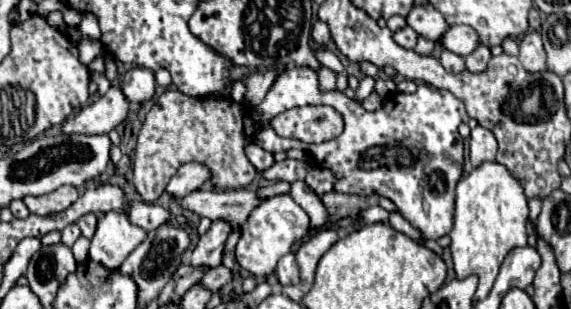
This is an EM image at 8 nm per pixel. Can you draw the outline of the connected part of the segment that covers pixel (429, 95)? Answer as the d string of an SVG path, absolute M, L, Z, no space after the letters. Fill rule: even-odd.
M292 67L286 69L272 85L272 89L266 93L264 101L252 109L252 119L258 125L254 133L254 141L270 151L288 151L288 149L302 149L308 155L312 153L314 161L328 167L336 169L336 173L344 173L348 181L336 181L336 193L352 193L352 195L382 195L390 199L400 215L410 221L412 227L420 229L424 239L440 239L450 233L452 229L452 219L454 219L454 189L456 183L462 175L462 161L464 161L464 141L458 133L460 123L468 123L468 113L464 103L452 95L446 89L436 89L426 83L418 83L418 89L414 93L394 93L392 97L384 99L382 107L374 113L366 111L358 101L348 99L340 91L320 91L318 85L318 71L310 67ZM304 105L330 105L334 107L342 117L344 117L344 131L340 137L320 143L320 145L308 145L300 143L294 139L280 139L276 133L270 133L270 121L280 115L282 111L288 111L292 107L304 107Z

